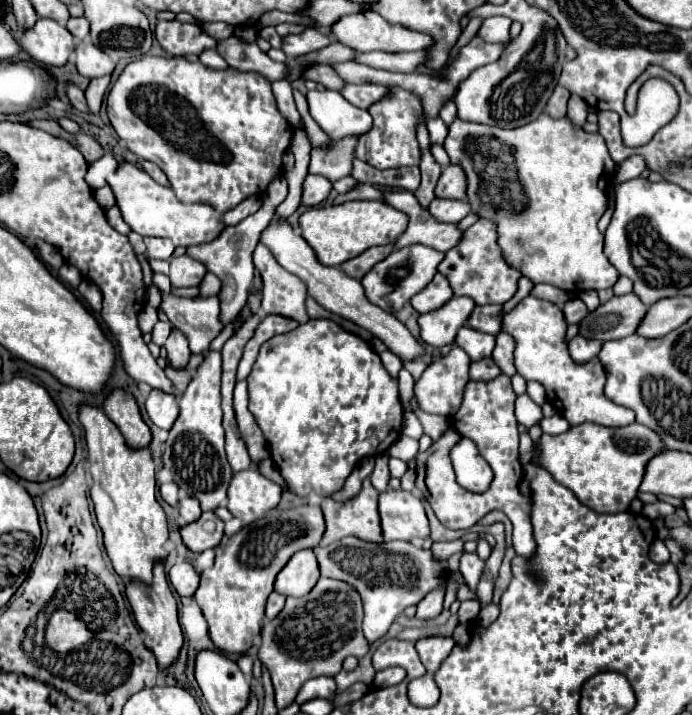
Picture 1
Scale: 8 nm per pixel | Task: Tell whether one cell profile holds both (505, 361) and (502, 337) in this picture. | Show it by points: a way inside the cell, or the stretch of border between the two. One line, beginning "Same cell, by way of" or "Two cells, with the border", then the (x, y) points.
Same cell, by way of (508, 356)

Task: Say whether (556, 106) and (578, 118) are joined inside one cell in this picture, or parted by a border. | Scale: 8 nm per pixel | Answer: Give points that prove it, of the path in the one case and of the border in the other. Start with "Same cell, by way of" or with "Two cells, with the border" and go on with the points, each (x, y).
Two cells, with the border (566, 115), (568, 110), (568, 101), (572, 95)

